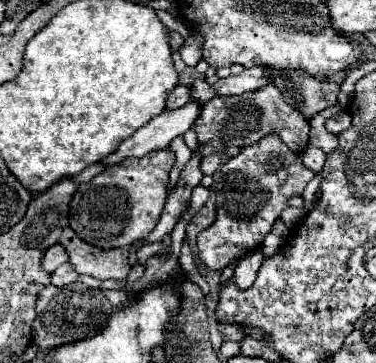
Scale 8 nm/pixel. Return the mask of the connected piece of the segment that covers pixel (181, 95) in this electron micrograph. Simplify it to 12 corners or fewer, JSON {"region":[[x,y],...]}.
{"region":[[178,85],[168,96],[166,108],[177,109],[189,101],[188,89]]}

